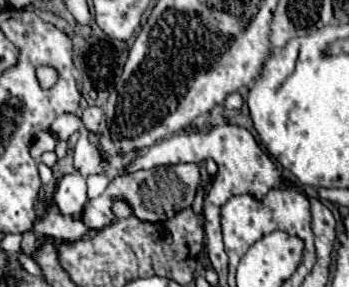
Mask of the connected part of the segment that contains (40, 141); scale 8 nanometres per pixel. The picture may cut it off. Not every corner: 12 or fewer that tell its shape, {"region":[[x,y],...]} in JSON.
{"region":[[40,131],[30,147],[34,159],[44,151],[54,151],[52,131]]}

